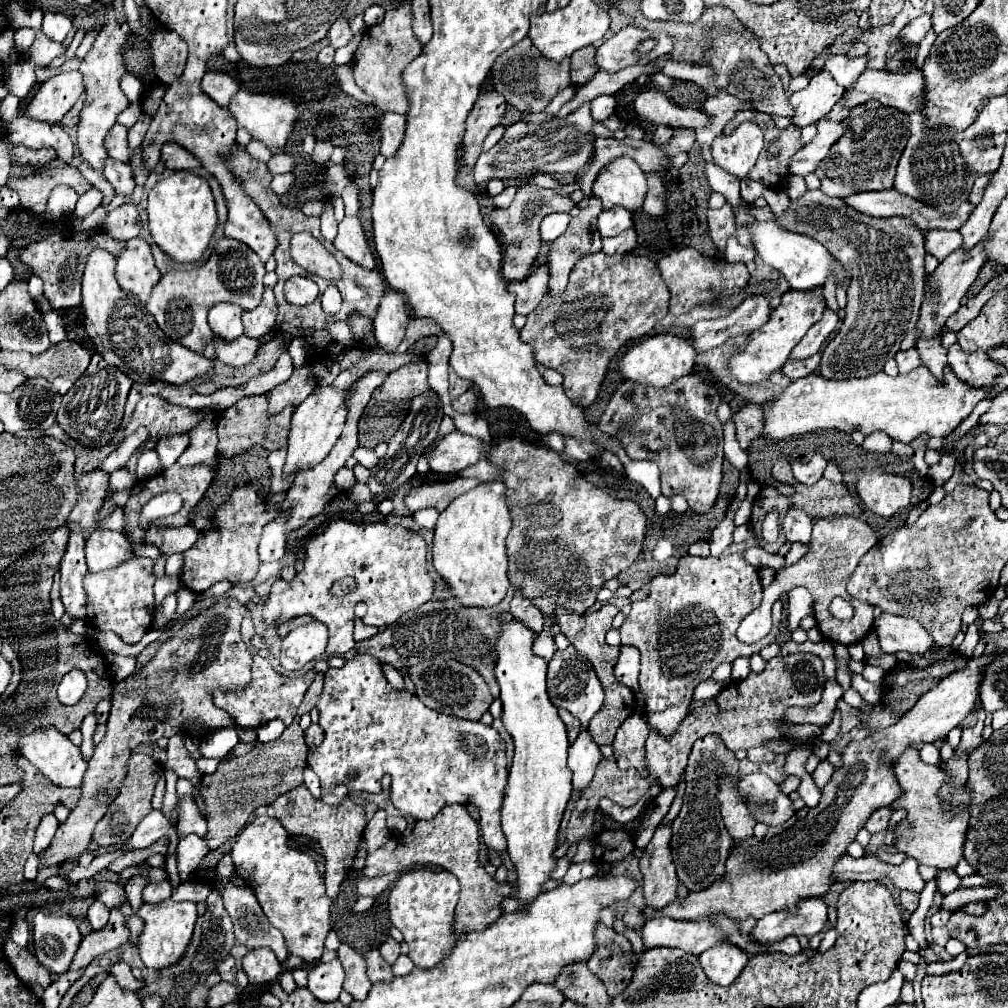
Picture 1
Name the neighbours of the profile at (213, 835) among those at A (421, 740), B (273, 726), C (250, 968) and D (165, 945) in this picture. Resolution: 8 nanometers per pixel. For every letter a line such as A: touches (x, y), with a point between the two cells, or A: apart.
A: touches (305, 757)
B: touches (274, 740)
C: apart
D: apart

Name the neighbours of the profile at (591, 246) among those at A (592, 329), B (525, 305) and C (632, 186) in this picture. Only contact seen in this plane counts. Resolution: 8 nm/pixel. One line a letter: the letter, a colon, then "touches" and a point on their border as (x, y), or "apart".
A: touches (570, 273)
B: touches (549, 276)
C: touches (600, 200)

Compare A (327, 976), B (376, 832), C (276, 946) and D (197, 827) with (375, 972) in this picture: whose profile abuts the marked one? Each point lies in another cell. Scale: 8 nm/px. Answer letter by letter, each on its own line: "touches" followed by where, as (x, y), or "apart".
A: apart
B: apart
C: apart
D: apart

